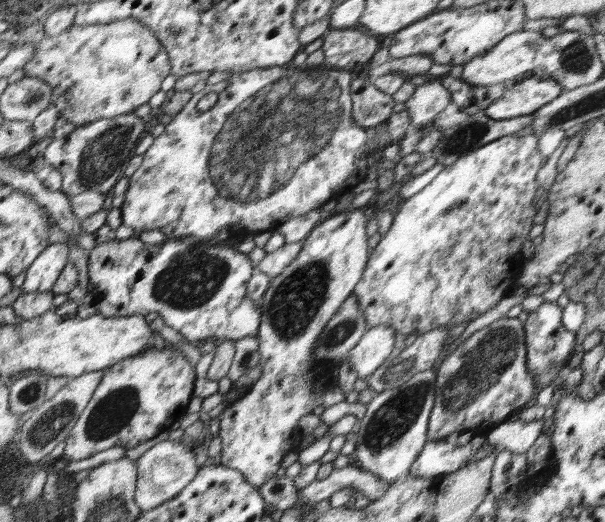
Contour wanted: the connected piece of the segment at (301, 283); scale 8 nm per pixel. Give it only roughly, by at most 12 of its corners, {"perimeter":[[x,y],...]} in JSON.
{"perimeter":[[364,208],[315,225],[259,302],[263,372],[220,413],[258,487],[322,404],[321,330],[365,270]]}

